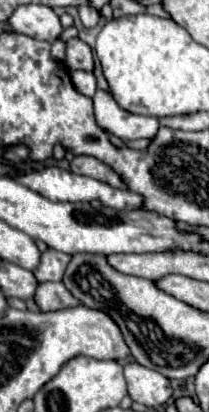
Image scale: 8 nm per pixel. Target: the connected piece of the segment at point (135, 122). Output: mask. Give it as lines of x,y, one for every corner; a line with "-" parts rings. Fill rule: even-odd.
97,88
93,96
95,106
95,120
97,126
105,132
113,134
121,142
131,142
137,138
153,138
159,128
159,120
153,116
139,116
121,110
113,96
101,88

